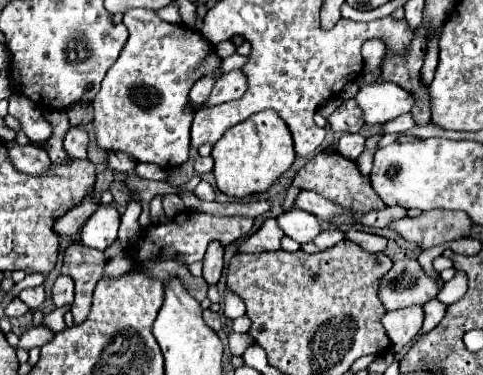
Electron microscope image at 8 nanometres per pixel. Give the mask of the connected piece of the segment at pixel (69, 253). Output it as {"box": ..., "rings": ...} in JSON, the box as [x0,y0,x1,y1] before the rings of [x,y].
{"box":[61,243,105,325],"rings":[[[81,243],[71,245],[65,251],[61,273],[73,277],[75,281],[75,301],[71,307],[75,325],[83,323],[91,311],[91,295],[97,281],[101,279],[103,265],[105,265],[103,253],[97,249],[85,247]]]}

